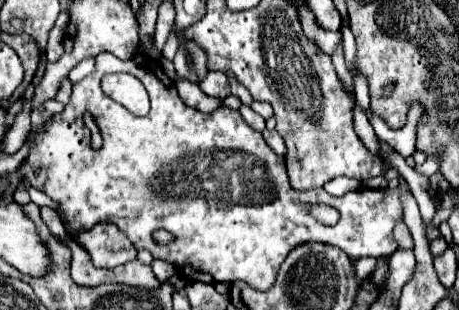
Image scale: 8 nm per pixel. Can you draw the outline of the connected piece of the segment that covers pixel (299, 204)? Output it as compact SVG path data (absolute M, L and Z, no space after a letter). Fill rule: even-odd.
M100 53L96 63L98 69L74 85L72 97L64 111L48 119L32 137L26 137L28 155L18 169L18 175L24 183L40 189L58 203L58 213L66 225L68 235L74 235L78 229L90 229L96 223L114 223L136 245L136 249L146 249L154 255L154 259L172 263L180 275L190 281L246 281L256 289L270 289L286 255L304 241L318 241L340 247L352 261L362 257L390 257L398 249L398 243L392 237L394 223L402 219L398 189L360 189L344 193L342 197L332 197L322 187L296 191L290 187L284 157L276 155L266 145L262 135L244 123L238 111L220 107L214 113L200 113L184 105L176 93L174 83L162 71L162 65L144 53L136 53L128 61L122 61L112 53ZM122 71L138 77L146 87L152 103L152 109L146 117L132 115L126 107L102 91L102 77ZM84 111L94 115L102 131L104 145L100 151L94 151L90 145L90 129L84 125L82 117ZM192 179L196 179L194 185L190 183ZM156 189L162 191L162 199L158 199ZM304 203L328 203L340 211L340 221L332 227L326 227L304 211ZM156 229L170 231L176 237L174 245L158 247L152 241L152 231ZM194 275L210 275L212 279L192 279Z

